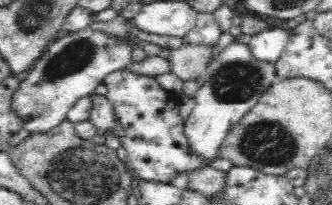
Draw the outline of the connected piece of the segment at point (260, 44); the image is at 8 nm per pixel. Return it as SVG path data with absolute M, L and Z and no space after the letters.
M274 26L255 34L247 45L256 60L275 63L286 48L288 40L289 32Z

